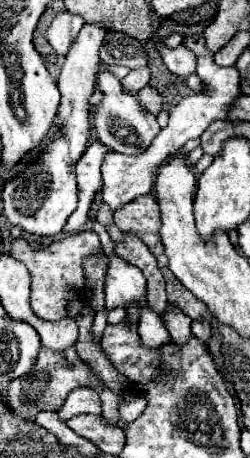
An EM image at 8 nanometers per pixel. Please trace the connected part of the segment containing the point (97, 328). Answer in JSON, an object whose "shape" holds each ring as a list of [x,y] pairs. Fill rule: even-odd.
{"shape":[[[104,308],[104,310],[100,310],[100,312],[96,312],[94,326],[92,326],[92,328],[94,328],[92,332],[96,334],[96,340],[100,340],[100,334],[104,332],[104,328],[106,328],[106,324],[108,324],[108,322],[106,322],[106,316],[108,316],[108,310],[106,310],[106,308]]]}

